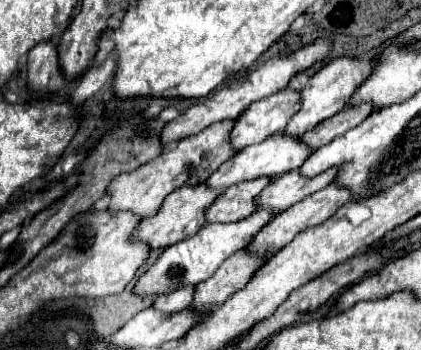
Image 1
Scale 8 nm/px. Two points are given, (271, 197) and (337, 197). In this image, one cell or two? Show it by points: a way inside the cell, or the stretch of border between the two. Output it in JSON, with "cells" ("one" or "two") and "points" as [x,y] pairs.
{"cells":"two","points":[[275,215],[282,213],[290,208],[290,206],[294,206],[296,202],[300,202],[306,196],[315,194],[334,183]]}

